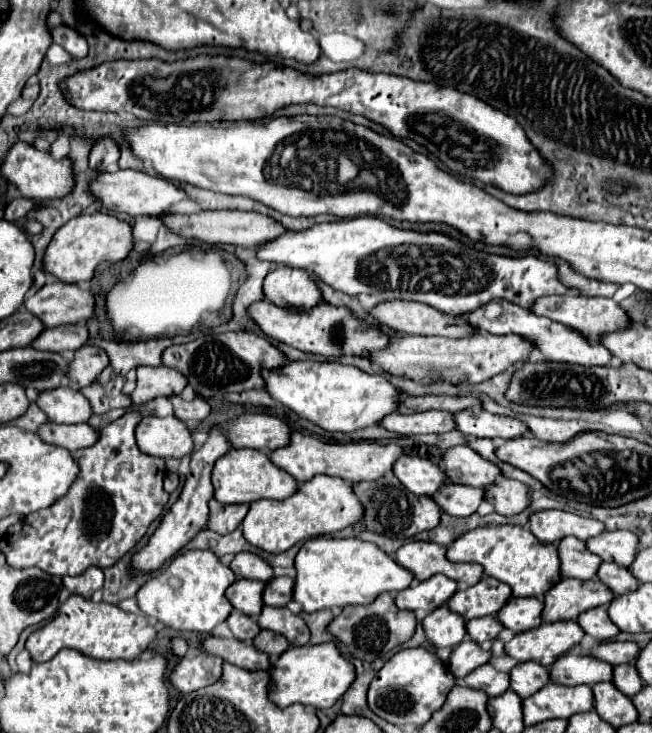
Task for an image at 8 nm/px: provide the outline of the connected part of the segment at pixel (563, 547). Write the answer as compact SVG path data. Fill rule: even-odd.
M565 537L559 541L559 557L563 577L575 577L581 581L595 579L601 565L601 557L589 553L585 543L577 537Z

